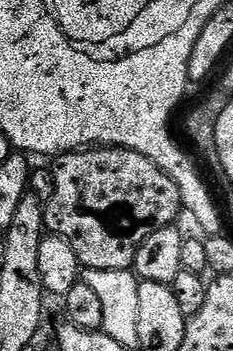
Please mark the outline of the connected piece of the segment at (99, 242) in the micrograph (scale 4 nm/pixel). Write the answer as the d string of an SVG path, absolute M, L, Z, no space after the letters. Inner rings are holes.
M109 145L99 146L97 149L83 149L81 151L72 151L64 155L57 156L55 167L52 167L54 176L54 196L48 200L49 206L52 206L50 212L46 214L46 231L64 237L72 249L76 249L76 257L83 268L95 271L96 269L116 269L117 271L129 271L134 266L134 258L140 249L140 245L149 237L153 231L161 227L169 227L175 222L178 211L183 210L182 194L180 189L159 169L156 164L148 157L144 157L139 151L129 151L123 147L111 147Z

